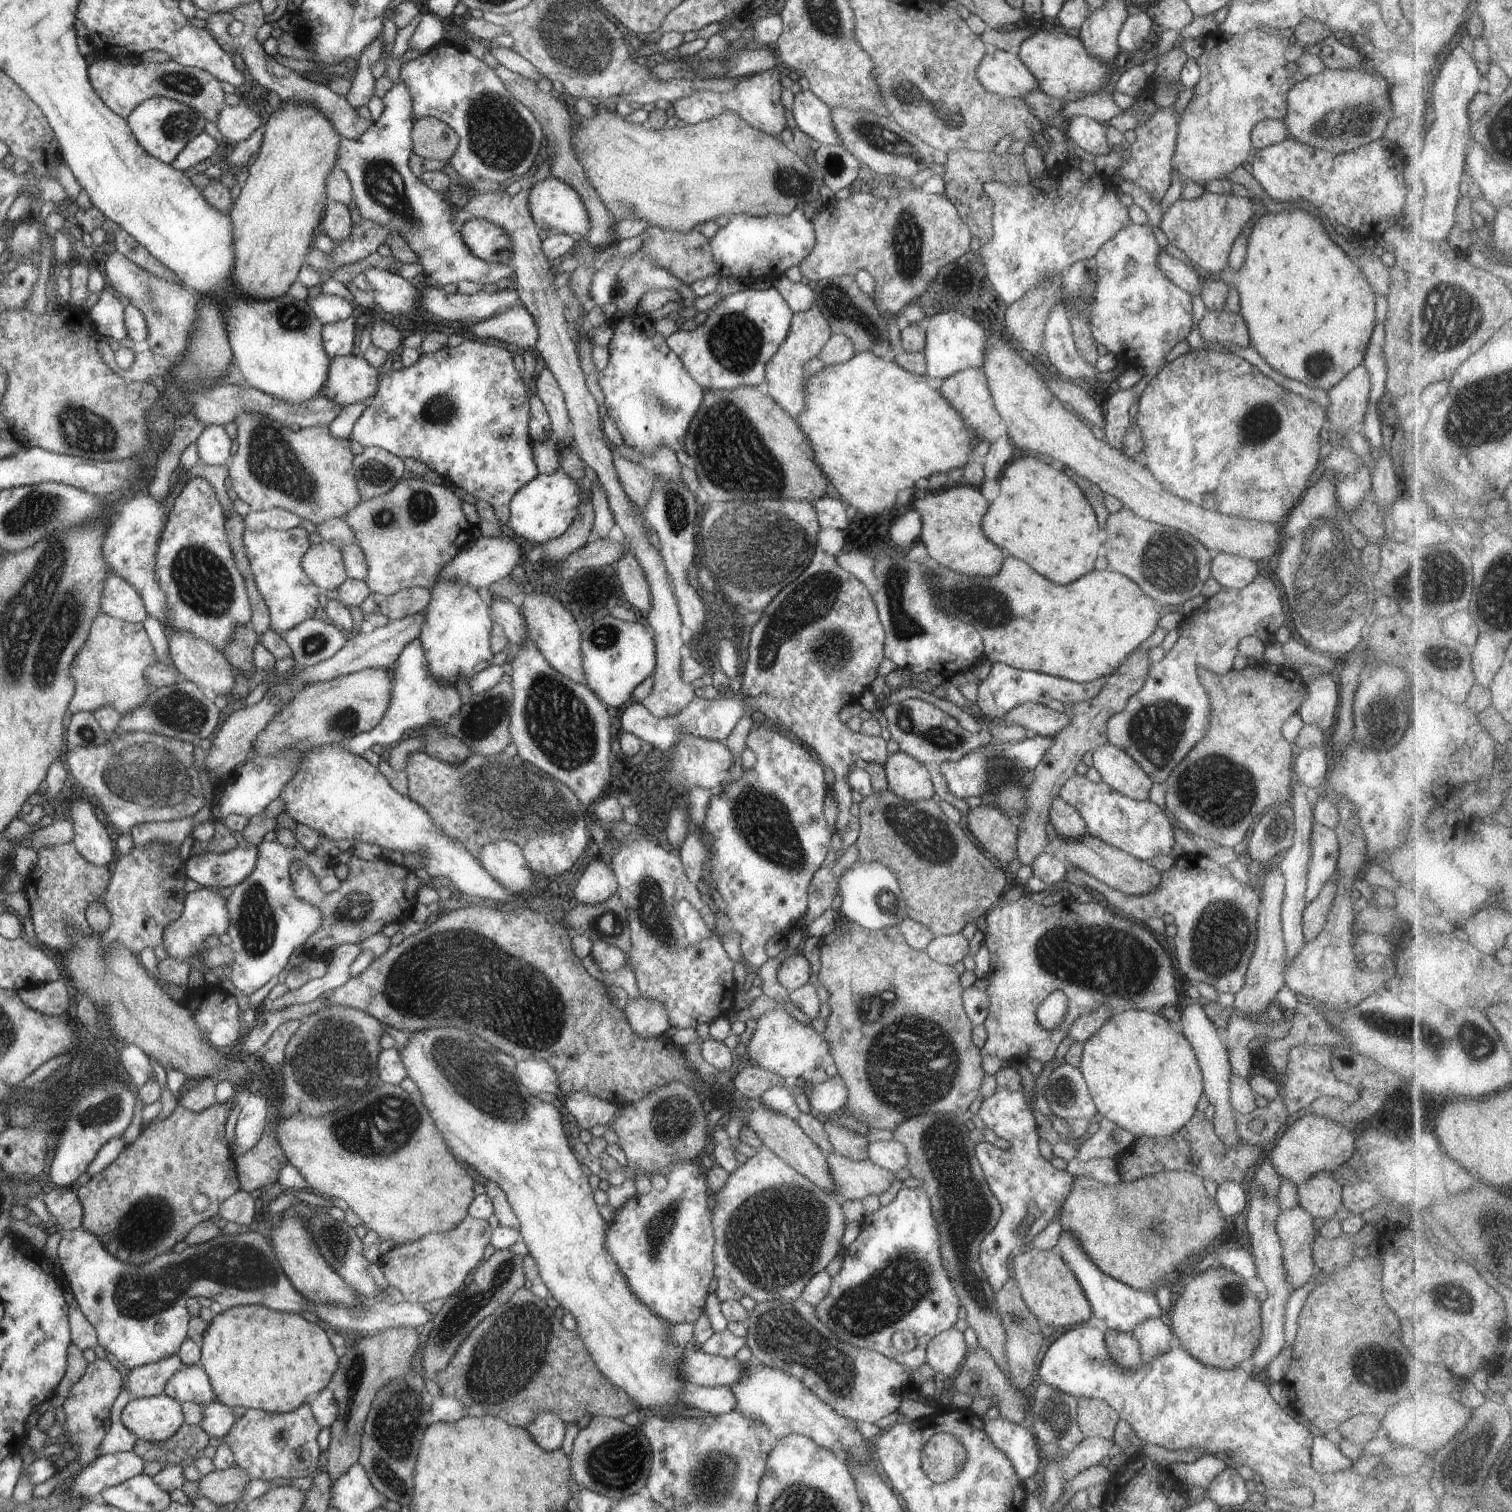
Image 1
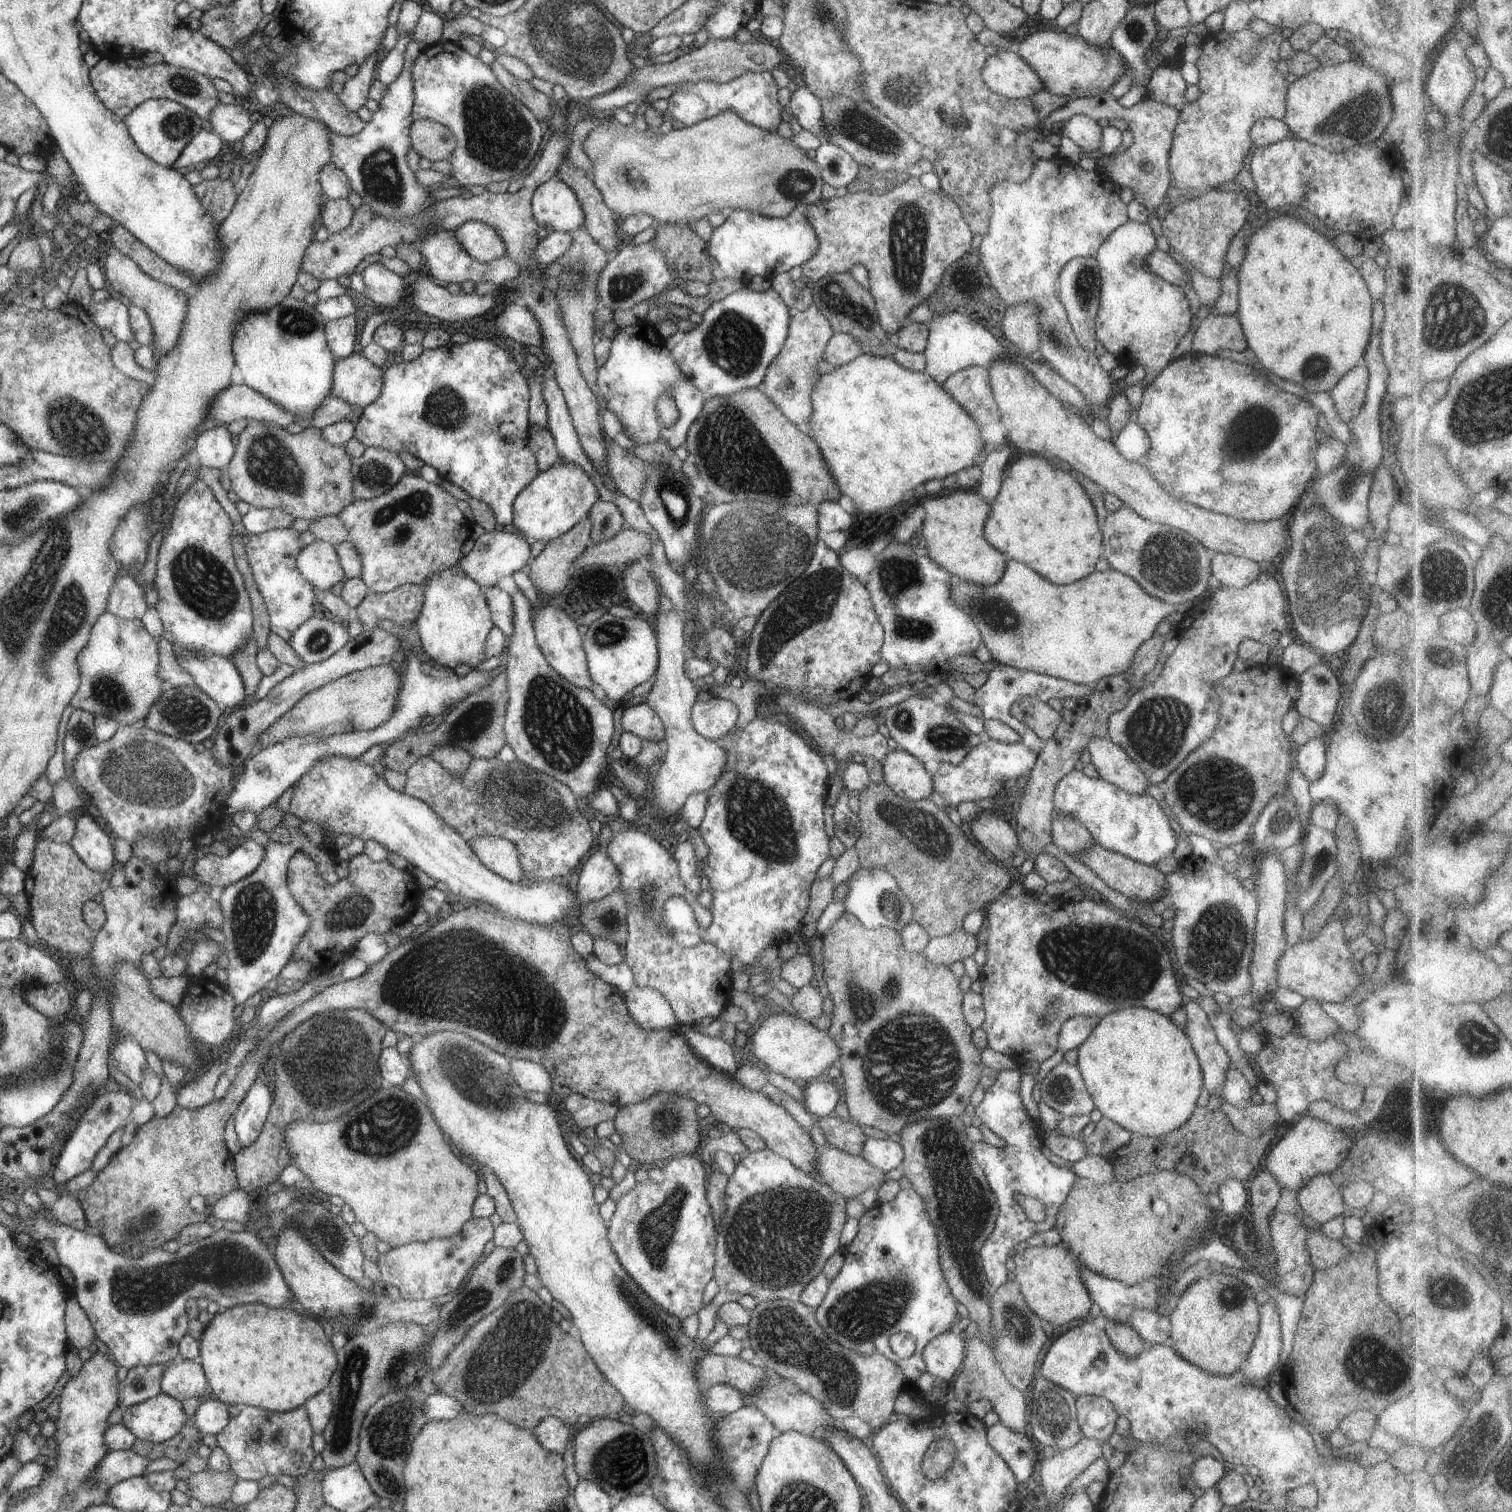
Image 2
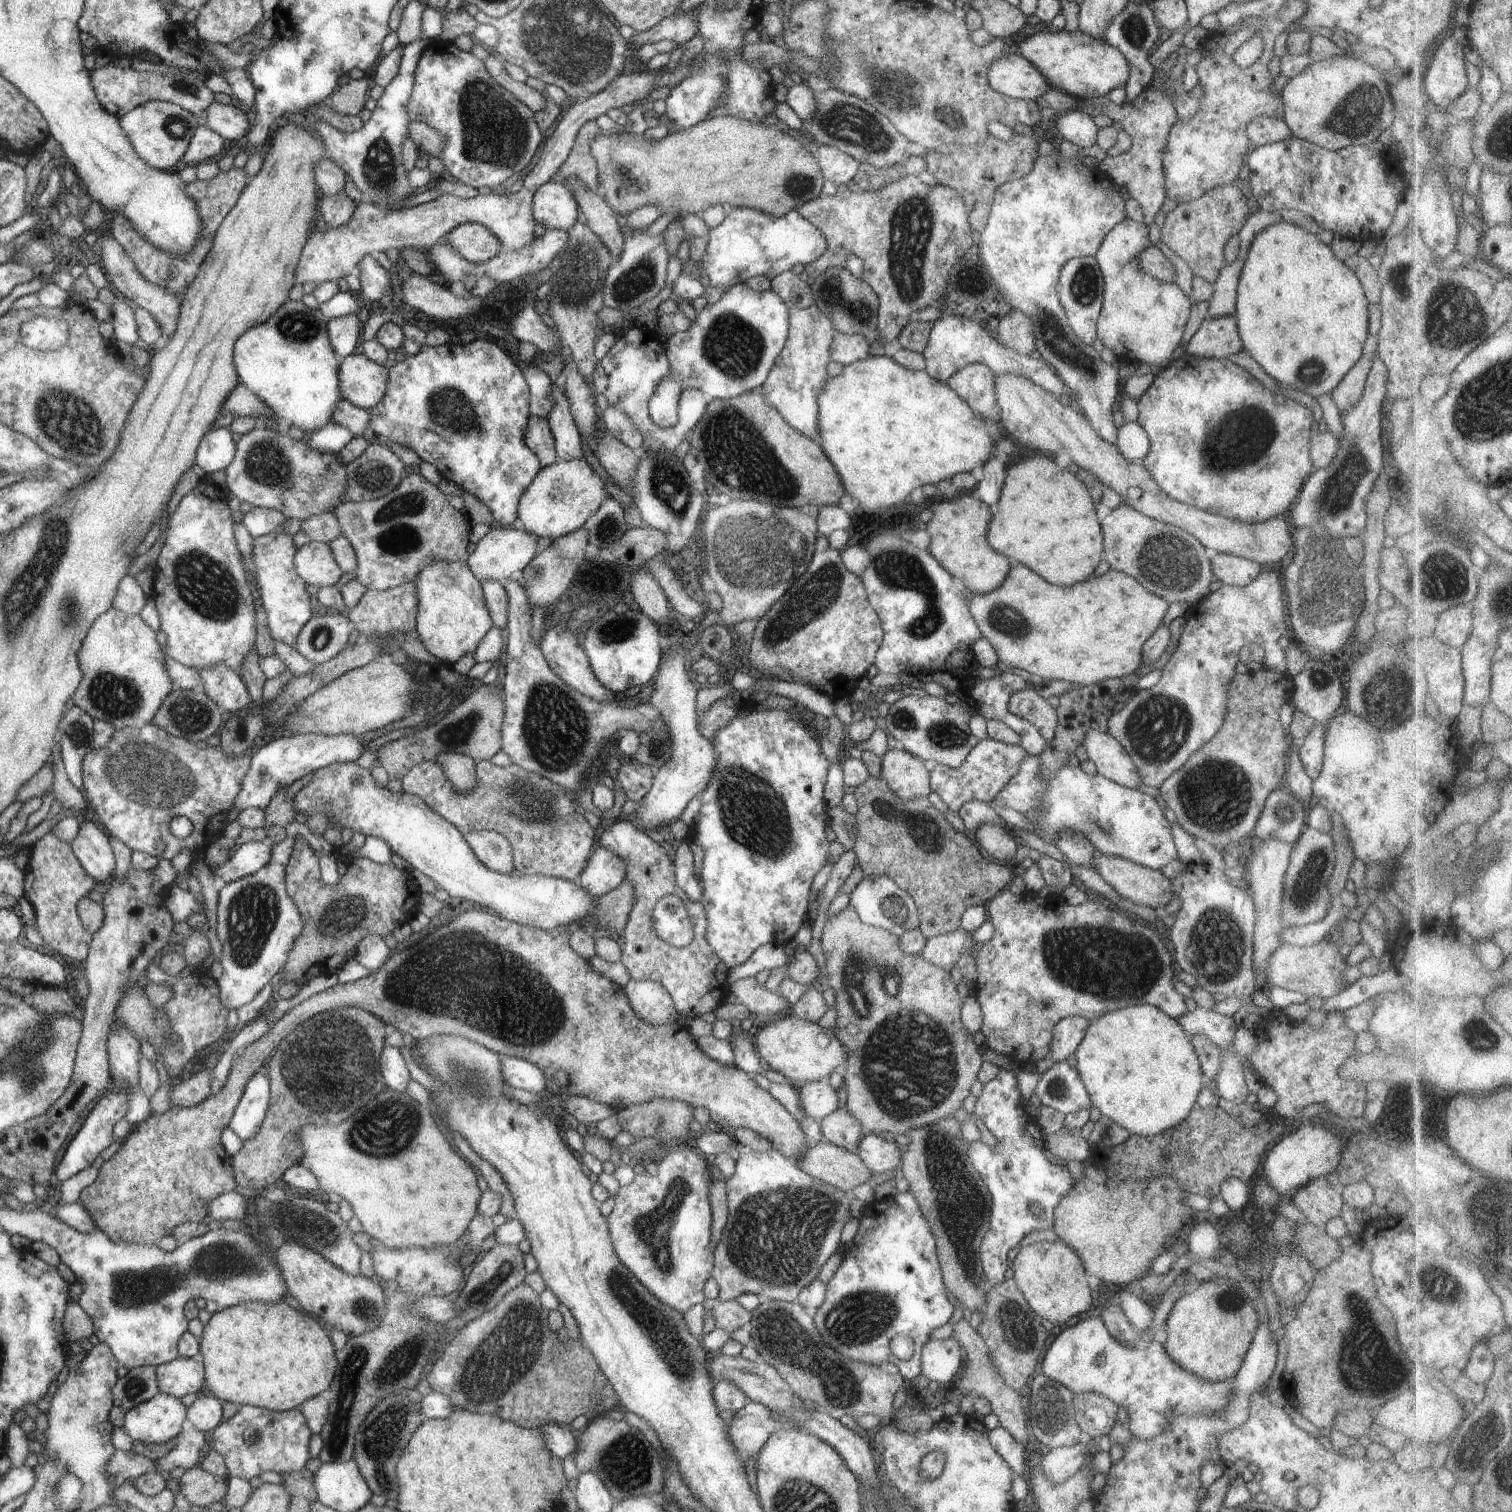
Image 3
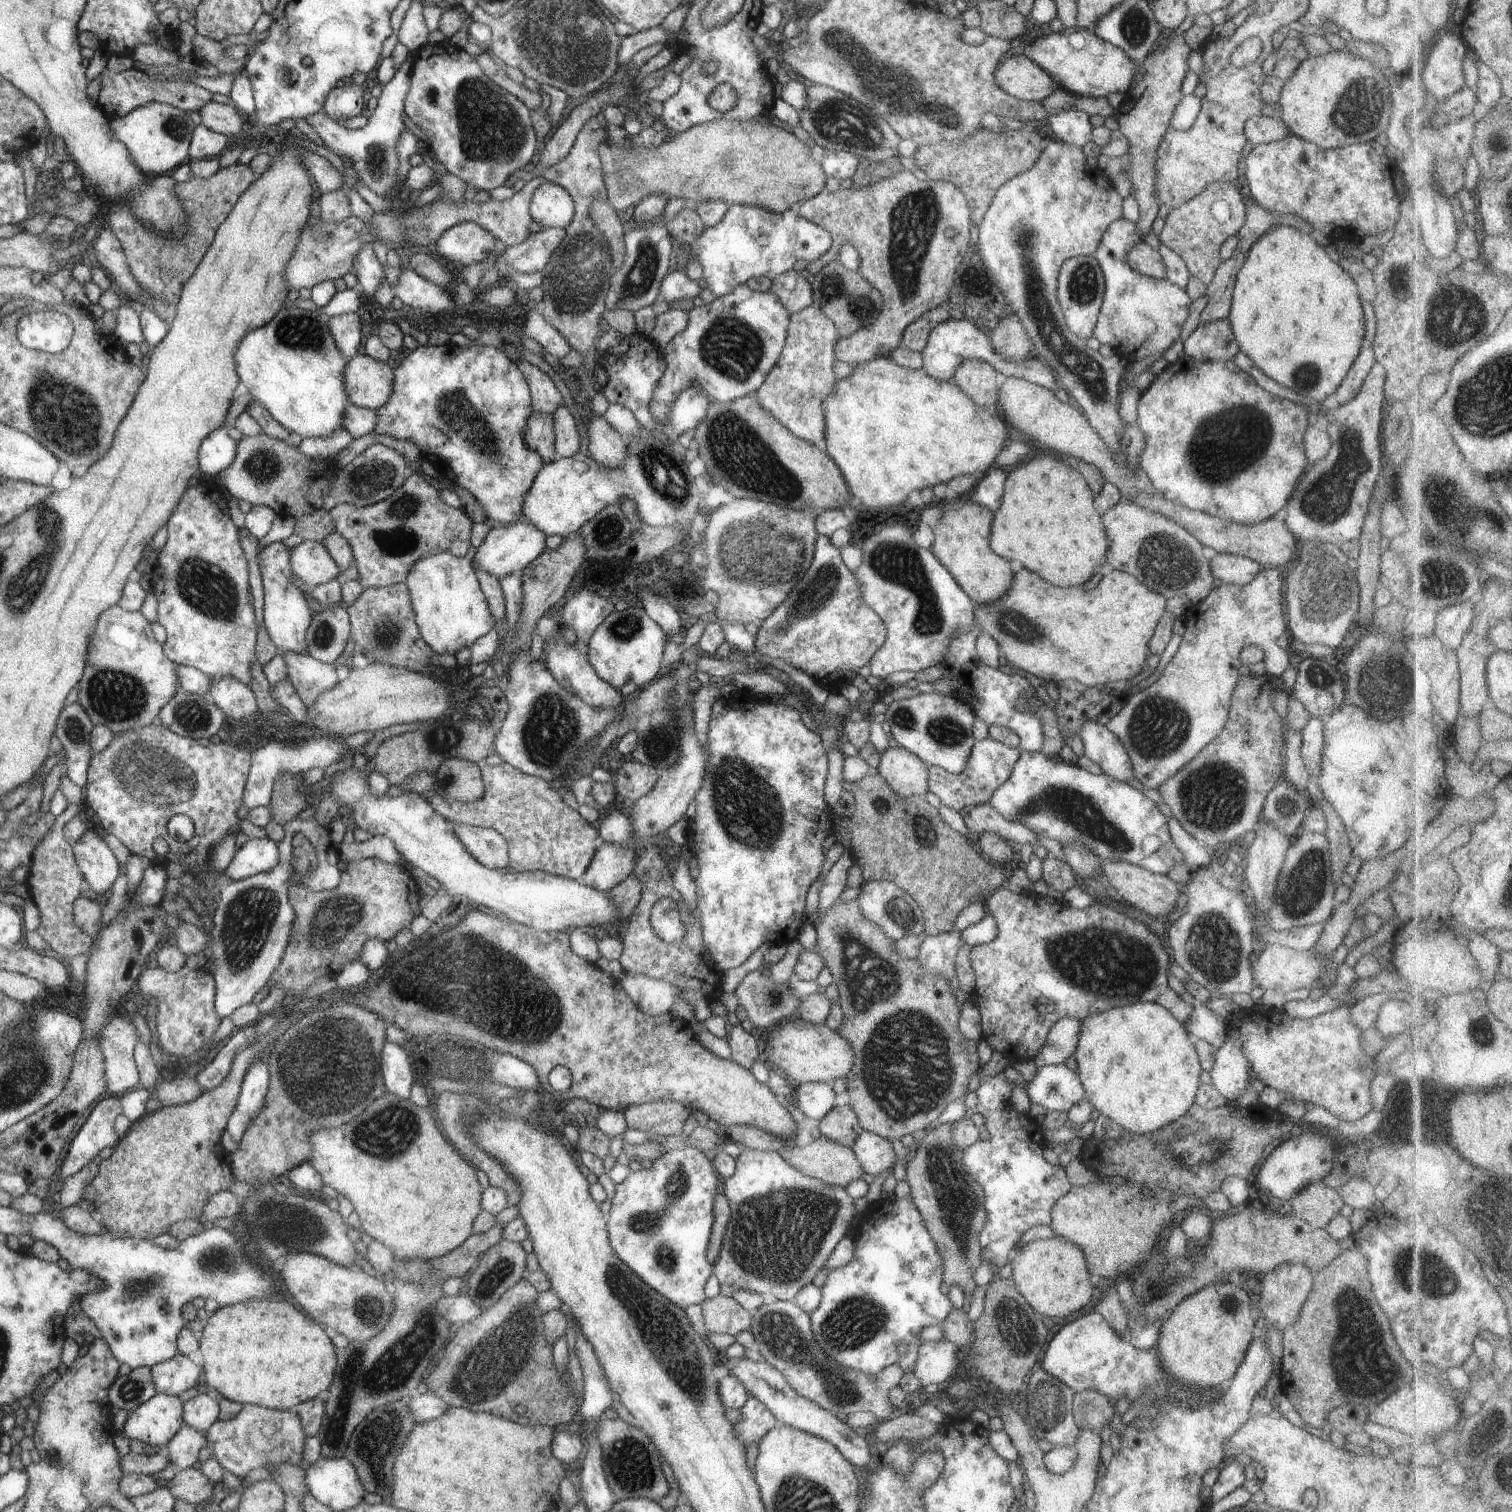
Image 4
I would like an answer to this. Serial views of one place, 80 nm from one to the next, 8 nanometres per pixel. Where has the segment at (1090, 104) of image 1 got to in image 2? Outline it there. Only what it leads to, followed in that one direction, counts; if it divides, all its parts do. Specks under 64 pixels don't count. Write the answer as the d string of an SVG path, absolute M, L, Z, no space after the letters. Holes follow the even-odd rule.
M1109 91L1100 92L1096 96L1081 97L1070 100L1064 108L1050 114L1045 127L1058 122L1066 122L1072 116L1083 115L1097 120L1126 120L1128 130L1134 134L1134 144L1128 148L1119 149L1112 155L1110 163L1101 172L1107 180L1114 182L1118 187L1128 188L1135 196L1142 198L1142 206L1149 214L1154 213L1162 206L1168 190L1171 188L1169 153L1172 148L1172 132L1179 122L1179 111L1172 105L1158 101L1154 93L1150 93L1147 100L1138 102L1135 106L1124 107L1113 101Z

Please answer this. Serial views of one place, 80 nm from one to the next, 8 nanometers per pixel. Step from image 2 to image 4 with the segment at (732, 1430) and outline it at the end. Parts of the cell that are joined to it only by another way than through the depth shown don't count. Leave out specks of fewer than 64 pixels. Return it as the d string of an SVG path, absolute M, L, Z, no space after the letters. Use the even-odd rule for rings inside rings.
M749 1396L740 1412L742 1419L734 1424L734 1432L746 1449L750 1444L759 1444L762 1436L779 1424L772 1412L754 1396Z

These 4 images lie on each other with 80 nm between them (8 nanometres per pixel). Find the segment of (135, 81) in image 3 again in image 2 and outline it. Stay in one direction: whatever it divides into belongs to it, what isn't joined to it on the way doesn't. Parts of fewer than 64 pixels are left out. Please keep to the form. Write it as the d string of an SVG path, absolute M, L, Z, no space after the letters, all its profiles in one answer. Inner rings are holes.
M101 58L92 67L91 79L99 99L121 118L130 115L139 104L148 99L170 99L179 102L186 108L192 109L192 112L197 113L203 120L209 120L212 109L220 104L219 91L208 75L164 62L133 68L126 65L125 60L112 62Z

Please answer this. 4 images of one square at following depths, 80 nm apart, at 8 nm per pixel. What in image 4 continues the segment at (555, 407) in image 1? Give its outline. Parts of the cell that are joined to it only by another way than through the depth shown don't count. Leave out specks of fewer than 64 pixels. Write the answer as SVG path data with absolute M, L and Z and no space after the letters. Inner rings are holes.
M564 402L553 413L555 417L555 452L559 459L572 457L580 451L580 434L578 434L572 412L571 407Z

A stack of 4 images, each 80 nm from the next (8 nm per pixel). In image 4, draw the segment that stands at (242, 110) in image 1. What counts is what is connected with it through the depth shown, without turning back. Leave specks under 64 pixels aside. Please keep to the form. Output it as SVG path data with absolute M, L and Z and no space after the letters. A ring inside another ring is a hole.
M214 101L204 104L200 108L200 116L203 117L203 126L211 129L213 132L224 134L230 138L236 137L236 134L244 126L244 118L236 107L218 104Z

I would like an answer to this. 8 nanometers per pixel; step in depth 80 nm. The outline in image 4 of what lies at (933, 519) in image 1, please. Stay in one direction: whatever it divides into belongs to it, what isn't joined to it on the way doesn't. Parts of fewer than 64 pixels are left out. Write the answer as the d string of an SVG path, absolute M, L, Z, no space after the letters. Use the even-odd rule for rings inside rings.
M964 497L958 508L944 512L940 516L940 522L931 529L935 540L929 550L952 574L968 598L978 606L996 602L1004 597L1009 592L1014 578L1011 562L997 556L990 549L989 536L993 519L992 511Z

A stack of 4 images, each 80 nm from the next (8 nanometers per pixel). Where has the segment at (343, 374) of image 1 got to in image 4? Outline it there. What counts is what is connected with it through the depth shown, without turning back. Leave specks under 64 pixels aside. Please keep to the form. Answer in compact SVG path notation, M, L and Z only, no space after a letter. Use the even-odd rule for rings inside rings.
M358 353L348 363L346 372L351 404L374 411L386 406L393 394L392 378L395 376L387 363Z

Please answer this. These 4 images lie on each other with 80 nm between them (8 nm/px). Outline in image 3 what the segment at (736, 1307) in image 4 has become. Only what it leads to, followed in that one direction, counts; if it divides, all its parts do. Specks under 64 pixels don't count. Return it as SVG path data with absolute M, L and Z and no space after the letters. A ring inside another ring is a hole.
M706 1299L703 1303L704 1310L710 1312L710 1319L715 1328L722 1329L729 1334L734 1331L748 1327L752 1320L753 1312L745 1310L736 1301L722 1301Z

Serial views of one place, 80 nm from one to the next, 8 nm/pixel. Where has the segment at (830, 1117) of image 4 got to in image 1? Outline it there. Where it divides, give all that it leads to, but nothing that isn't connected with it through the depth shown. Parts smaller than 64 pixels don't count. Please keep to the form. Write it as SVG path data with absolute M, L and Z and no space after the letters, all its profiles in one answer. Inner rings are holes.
M825 1120L824 1126L825 1134L828 1134L834 1152L852 1160L869 1160L867 1136L855 1133L848 1128L839 1128L833 1121Z

